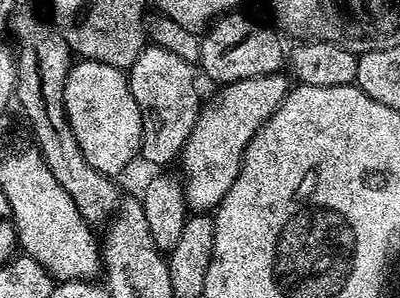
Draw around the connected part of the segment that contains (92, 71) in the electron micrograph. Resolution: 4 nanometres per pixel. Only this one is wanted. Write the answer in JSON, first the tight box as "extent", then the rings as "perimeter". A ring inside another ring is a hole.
{"extent":[64,58,142,177],"perimeter":[[[79,58],[66,78],[64,105],[72,133],[80,145],[80,153],[84,153],[84,161],[88,161],[92,169],[118,177],[134,158],[139,158],[142,114],[136,105],[136,97],[132,97],[130,80],[123,68]]]}

